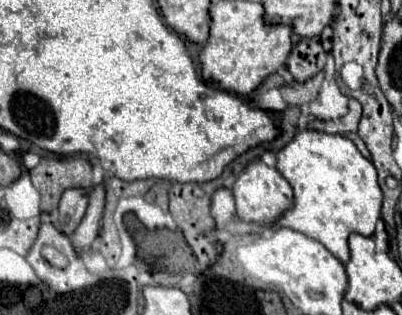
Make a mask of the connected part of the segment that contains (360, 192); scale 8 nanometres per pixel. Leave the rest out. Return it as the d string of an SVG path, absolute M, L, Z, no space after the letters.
M301 130L295 138L277 152L277 170L285 176L295 192L293 208L283 214L283 218L271 226L257 226L245 222L233 222L227 226L233 234L265 234L275 228L293 228L317 242L321 242L339 262L347 264L349 254L349 234L373 236L375 224L381 218L383 192L377 182L377 170L371 160L367 160L357 146L341 134L323 134Z

